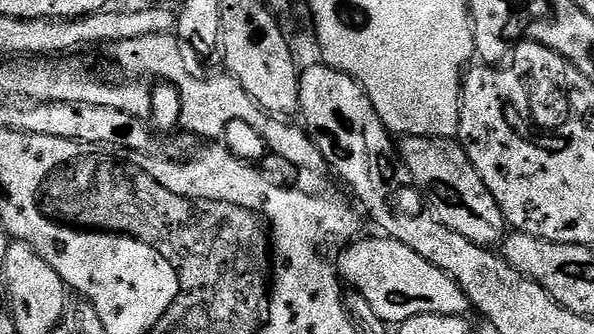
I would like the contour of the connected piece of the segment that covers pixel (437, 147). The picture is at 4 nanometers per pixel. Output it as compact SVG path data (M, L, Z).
M408 136L401 141L400 159L412 184L427 192L426 200L435 212L437 223L448 226L456 234L464 234L473 244L494 246L507 235L506 217L496 198L484 186L484 178L476 174L476 166L454 138L441 136Z

